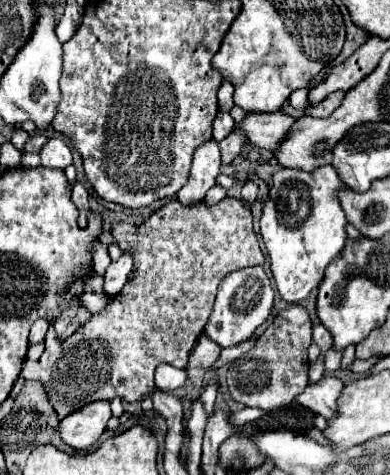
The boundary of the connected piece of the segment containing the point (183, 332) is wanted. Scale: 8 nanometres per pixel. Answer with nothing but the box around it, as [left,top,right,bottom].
[21,197,265,419]

